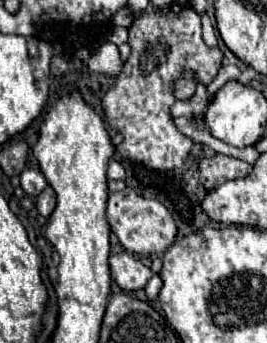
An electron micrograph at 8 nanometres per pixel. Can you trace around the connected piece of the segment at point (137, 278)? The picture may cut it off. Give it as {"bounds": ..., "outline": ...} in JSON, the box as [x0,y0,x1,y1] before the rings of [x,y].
{"bounds":[109,251,153,291],"outline":[[[125,251],[119,255],[113,255],[109,263],[111,263],[111,275],[123,291],[145,289],[147,281],[153,277],[153,271],[149,267],[145,267],[137,257]]]}

